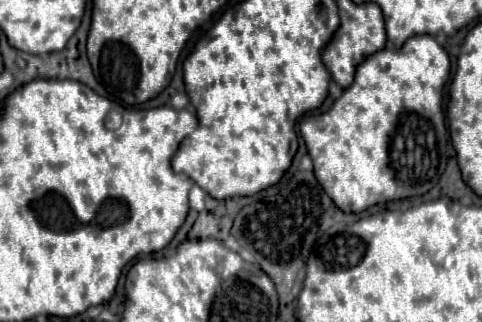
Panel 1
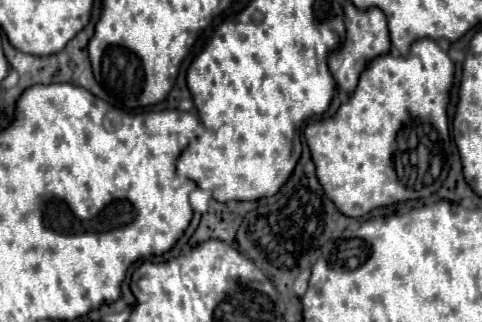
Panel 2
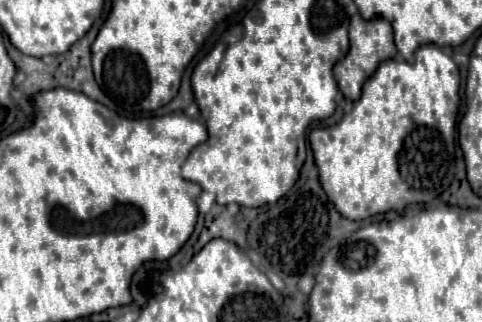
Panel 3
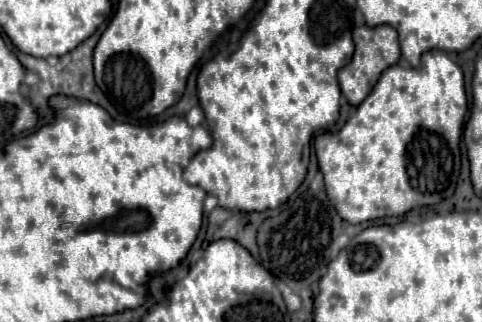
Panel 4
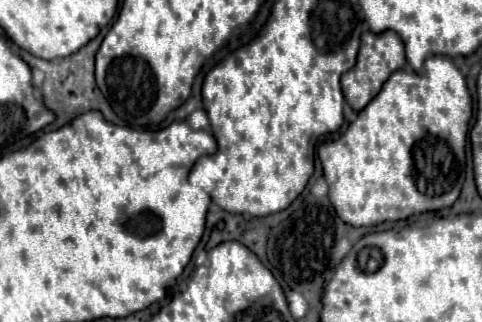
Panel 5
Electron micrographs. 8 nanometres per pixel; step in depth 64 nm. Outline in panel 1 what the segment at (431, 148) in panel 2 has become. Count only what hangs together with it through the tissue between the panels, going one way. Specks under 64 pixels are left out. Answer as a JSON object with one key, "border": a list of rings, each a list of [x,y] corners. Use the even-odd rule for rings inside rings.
{"border":[[[412,36],[400,50],[384,48],[368,56],[358,68],[350,88],[334,102],[330,112],[308,116],[300,124],[300,132],[314,162],[314,174],[342,212],[364,212],[378,202],[422,196],[430,192],[444,172],[448,158],[448,132],[442,112],[444,86],[450,80],[450,58],[434,36]]]}

